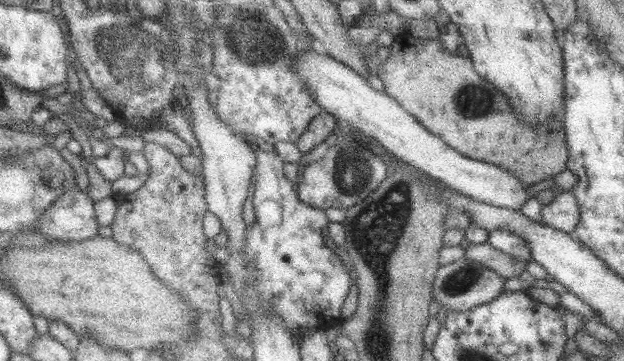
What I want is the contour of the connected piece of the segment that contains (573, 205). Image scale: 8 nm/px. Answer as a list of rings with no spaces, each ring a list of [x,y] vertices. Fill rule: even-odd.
[[[559,191],[555,199],[541,211],[543,222],[557,230],[573,234],[580,222],[579,204],[571,191]]]

